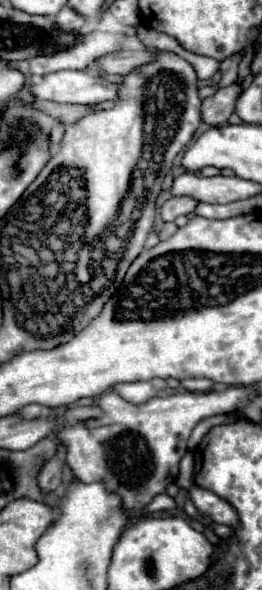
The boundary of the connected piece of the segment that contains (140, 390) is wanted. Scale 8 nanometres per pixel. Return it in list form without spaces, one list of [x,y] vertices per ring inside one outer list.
[[[150,379],[150,381],[138,381],[138,383],[118,383],[112,387],[114,393],[118,393],[128,403],[146,403],[148,399],[156,397],[162,389],[166,389],[164,379]]]

